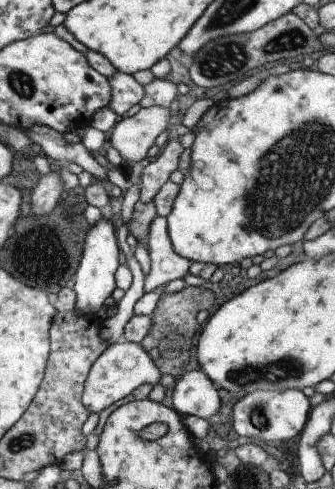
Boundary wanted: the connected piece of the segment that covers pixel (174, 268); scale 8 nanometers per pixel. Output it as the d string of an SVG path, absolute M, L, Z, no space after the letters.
M156 215L150 223L146 247L150 269L144 278L142 291L148 293L156 286L166 285L178 278L186 278L191 261L172 249L164 216Z

